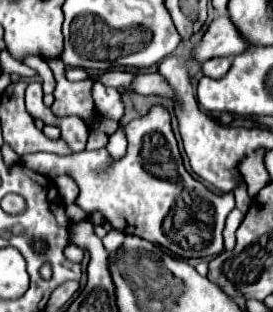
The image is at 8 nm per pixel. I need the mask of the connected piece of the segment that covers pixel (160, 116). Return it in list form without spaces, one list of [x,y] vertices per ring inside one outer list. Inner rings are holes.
[[[153,105],[147,115],[133,119],[129,125],[125,125],[125,133],[129,141],[127,153],[117,161],[111,161],[107,149],[97,149],[73,153],[67,157],[31,153],[21,157],[21,163],[35,167],[35,171],[43,175],[71,175],[81,187],[75,203],[85,213],[99,211],[105,221],[113,225],[113,229],[125,235],[135,235],[157,243],[181,259],[219,255],[223,251],[221,233],[225,219],[235,209],[233,193],[215,195],[185,171],[171,129],[171,113],[163,105]],[[181,193],[191,193],[197,197],[197,201],[205,203],[205,207],[177,207],[177,203],[185,199]]]

